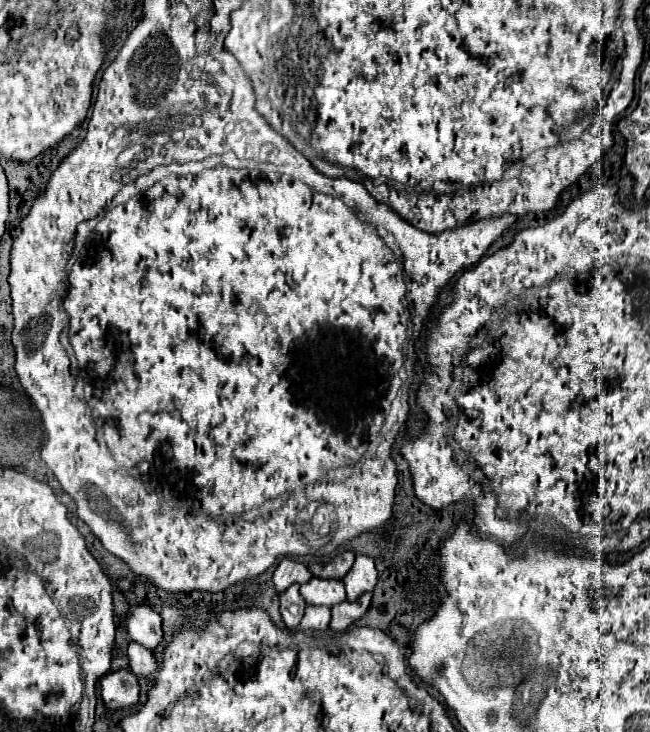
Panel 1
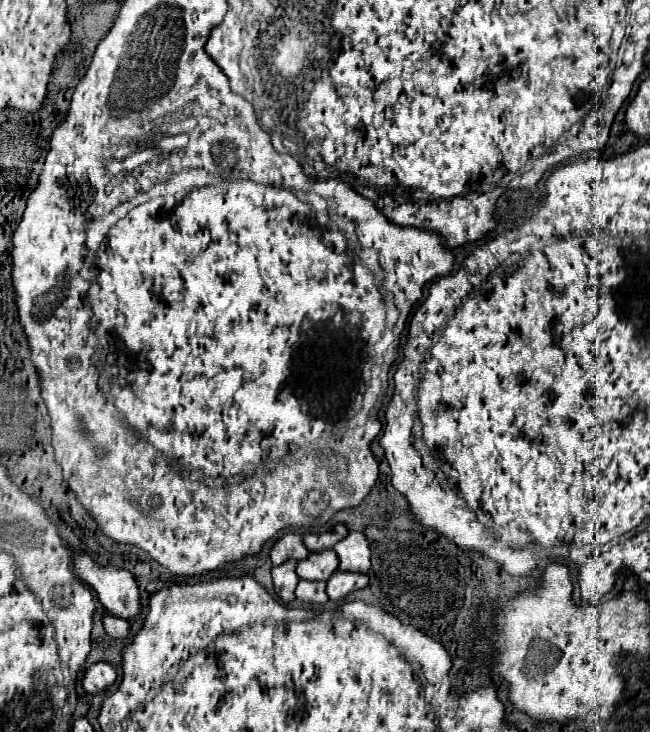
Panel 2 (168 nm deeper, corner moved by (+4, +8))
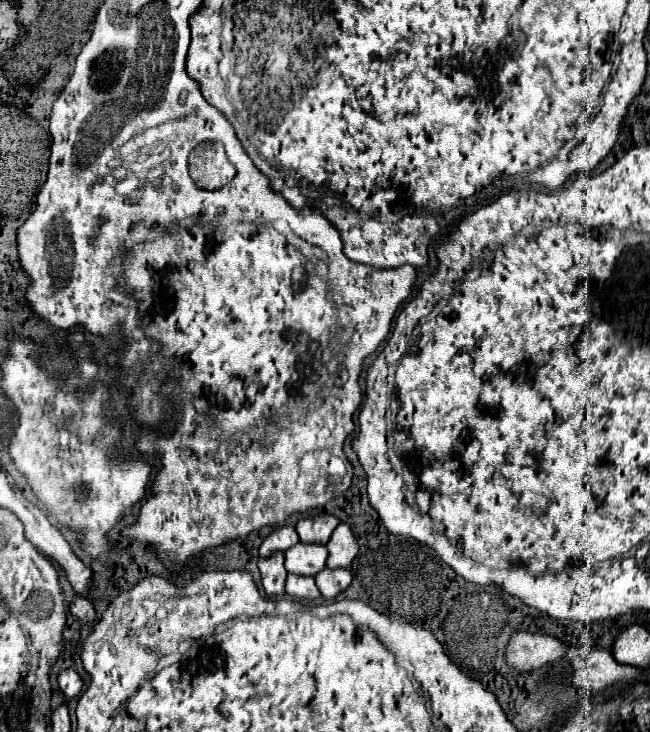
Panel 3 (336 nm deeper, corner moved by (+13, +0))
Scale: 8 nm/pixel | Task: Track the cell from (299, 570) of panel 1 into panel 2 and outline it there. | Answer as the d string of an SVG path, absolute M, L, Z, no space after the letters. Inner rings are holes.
M286 534L270 550L272 566L280 566L280 564L284 564L288 560L300 562L306 556L308 556L308 550L306 550L306 546L302 546L302 538L296 536L296 534Z

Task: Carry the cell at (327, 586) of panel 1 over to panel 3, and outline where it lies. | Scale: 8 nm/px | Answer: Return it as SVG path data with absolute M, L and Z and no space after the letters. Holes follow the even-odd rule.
M295 544L285 550L285 568L287 572L301 576L315 576L325 568L327 548L323 544Z

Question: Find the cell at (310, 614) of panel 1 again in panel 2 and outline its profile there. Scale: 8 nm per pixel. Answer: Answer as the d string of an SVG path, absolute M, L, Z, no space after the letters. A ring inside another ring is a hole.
M298 582L296 598L302 602L324 606L328 602L326 596L326 582Z

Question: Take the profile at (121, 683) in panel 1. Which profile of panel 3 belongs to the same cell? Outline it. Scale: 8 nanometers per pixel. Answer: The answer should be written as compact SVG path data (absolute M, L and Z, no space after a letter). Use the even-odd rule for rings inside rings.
M73 668L59 672L57 682L59 682L61 692L63 692L67 698L73 698L73 696L79 696L79 694L81 694L83 680L81 680L81 676L79 676L79 674L77 674Z

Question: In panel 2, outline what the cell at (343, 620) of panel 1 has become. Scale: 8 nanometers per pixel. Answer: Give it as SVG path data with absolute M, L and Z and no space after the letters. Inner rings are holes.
M334 572L332 578L326 584L326 594L332 602L338 602L342 598L346 598L348 594L360 590L368 586L368 576L366 574L340 574Z

